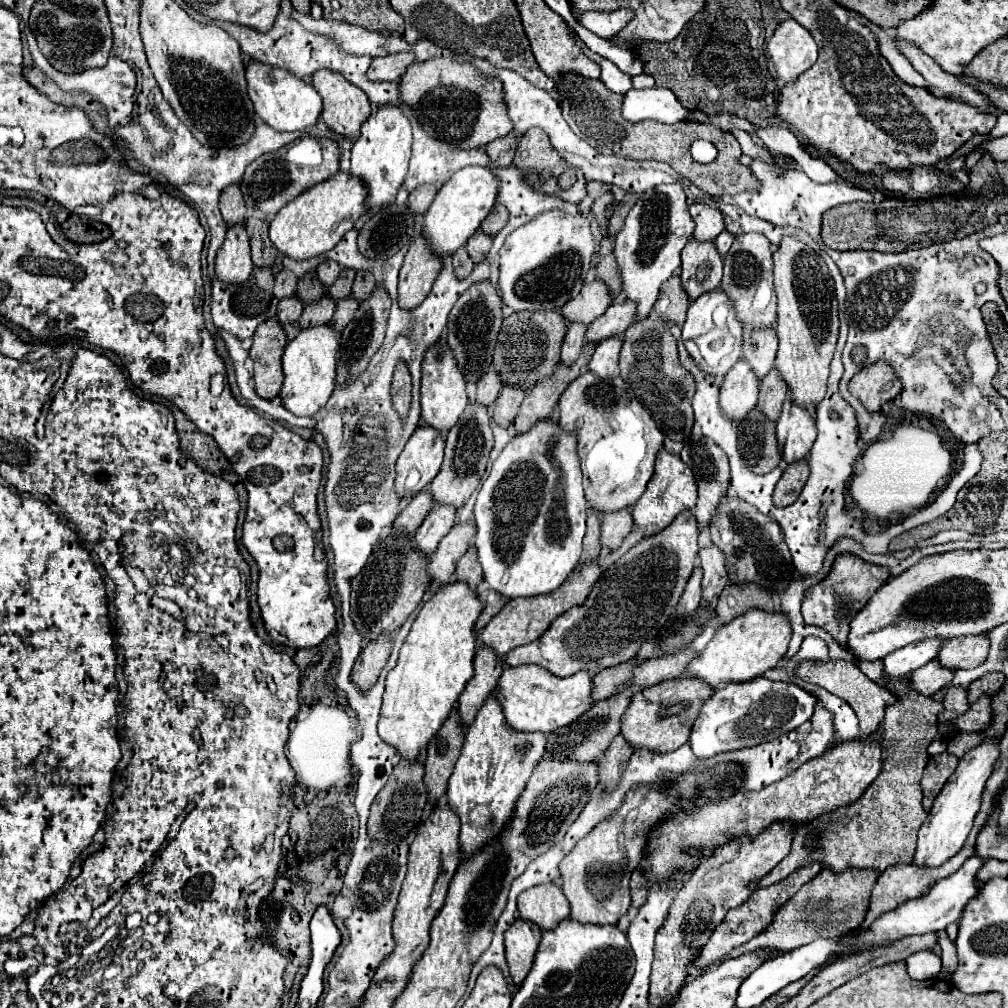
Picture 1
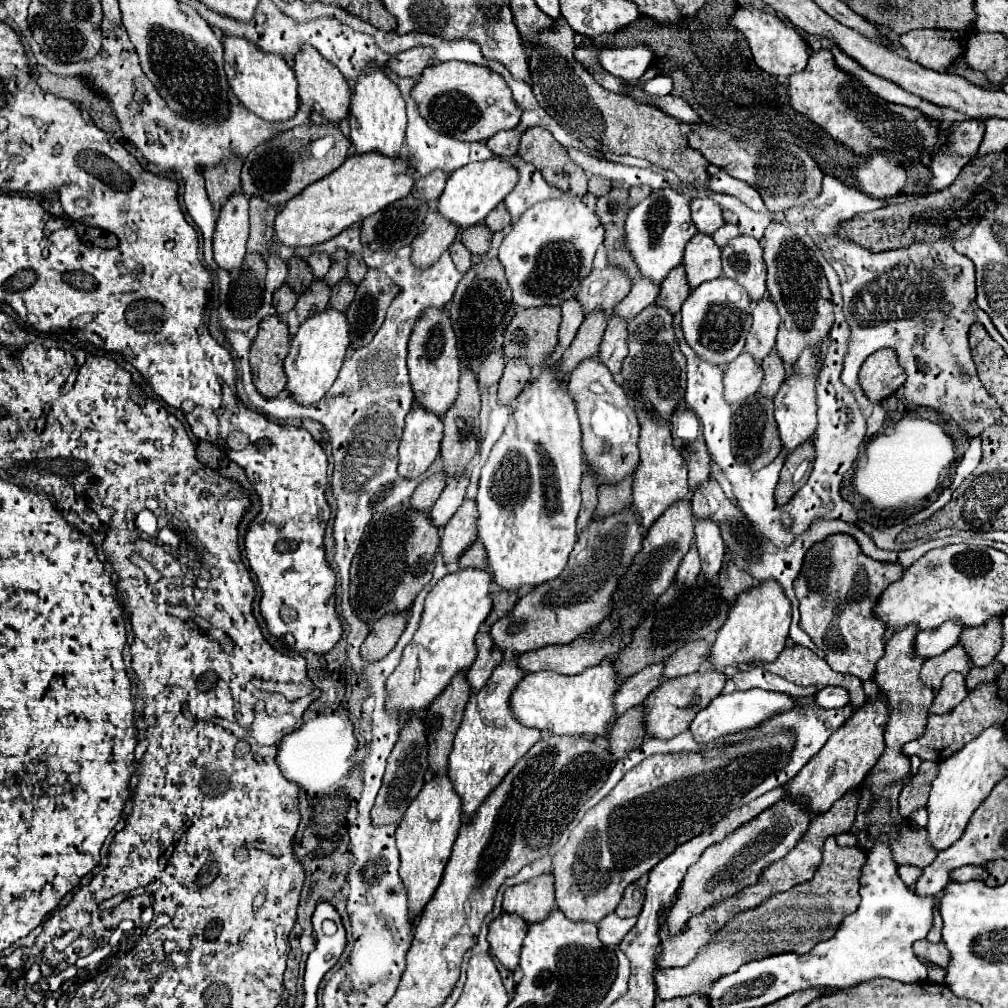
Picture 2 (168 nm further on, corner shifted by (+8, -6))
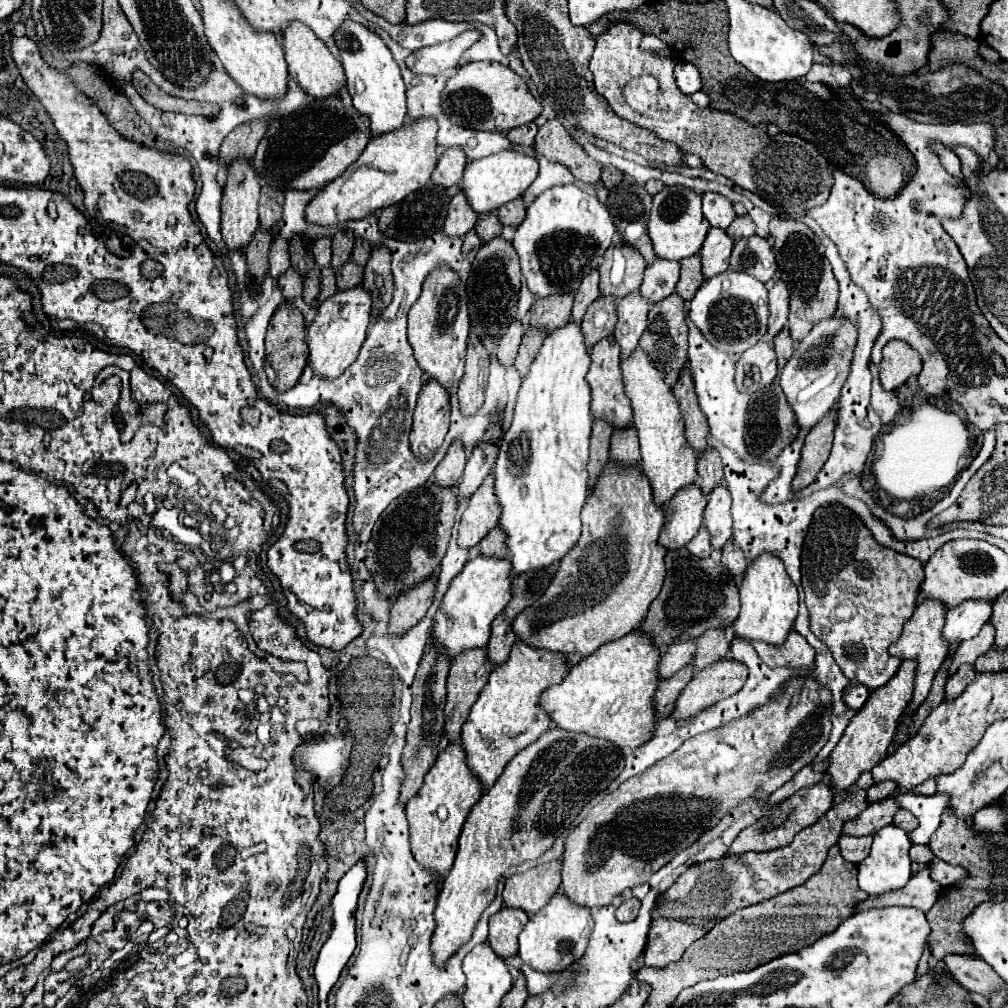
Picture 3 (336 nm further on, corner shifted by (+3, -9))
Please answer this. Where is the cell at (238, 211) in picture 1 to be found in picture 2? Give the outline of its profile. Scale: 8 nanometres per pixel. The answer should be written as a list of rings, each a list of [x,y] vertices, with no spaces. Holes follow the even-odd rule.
[[[232,160],[214,170],[206,170],[206,190],[216,212],[240,190],[240,168],[242,160]]]

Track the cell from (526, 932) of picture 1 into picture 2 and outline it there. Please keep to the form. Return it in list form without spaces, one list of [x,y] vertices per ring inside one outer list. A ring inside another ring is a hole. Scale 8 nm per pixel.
[[[506,912],[490,924],[488,932],[490,950],[510,972],[514,972],[520,966],[520,950],[526,930],[528,924],[520,916]]]

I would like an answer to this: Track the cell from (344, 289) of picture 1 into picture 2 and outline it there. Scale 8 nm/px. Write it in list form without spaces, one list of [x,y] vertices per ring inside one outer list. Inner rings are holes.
[[[338,250],[332,254],[332,266],[330,266],[328,274],[324,276],[324,284],[336,286],[338,282],[342,282],[346,278],[346,258],[348,258],[348,254],[344,254],[344,250]]]

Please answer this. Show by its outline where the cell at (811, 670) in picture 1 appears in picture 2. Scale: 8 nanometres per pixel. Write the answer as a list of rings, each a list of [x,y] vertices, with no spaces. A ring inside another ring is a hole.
[[[786,648],[782,650],[780,658],[772,662],[772,666],[764,666],[768,672],[798,684],[798,686],[840,686],[850,696],[850,708],[852,712],[860,710],[860,706],[866,704],[866,694],[862,688],[862,682],[856,676],[840,674],[830,670],[828,662],[824,658],[818,658],[808,648]]]

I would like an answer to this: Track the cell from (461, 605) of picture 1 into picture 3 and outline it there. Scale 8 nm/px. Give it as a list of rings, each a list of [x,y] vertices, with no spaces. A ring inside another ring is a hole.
[[[477,555],[475,559],[467,561],[463,571],[453,579],[449,591],[445,593],[441,601],[441,609],[437,611],[437,621],[433,625],[433,639],[431,643],[437,647],[445,647],[449,657],[453,659],[457,653],[463,653],[473,647],[485,647],[491,635],[491,623],[493,619],[505,609],[505,605],[511,599],[511,561],[509,559],[497,559],[497,557],[485,557]]]

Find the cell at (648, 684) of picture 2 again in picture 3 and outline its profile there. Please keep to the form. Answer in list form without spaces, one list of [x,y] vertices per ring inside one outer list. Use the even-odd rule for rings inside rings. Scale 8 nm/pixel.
[[[673,641],[667,649],[667,653],[661,657],[659,663],[659,673],[661,679],[671,677],[673,673],[677,673],[677,669],[681,669],[683,665],[689,665],[695,657],[695,649],[697,649],[697,641]]]

